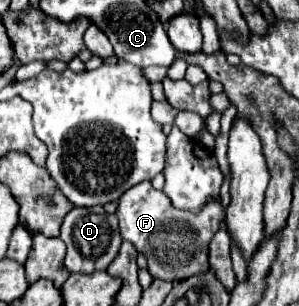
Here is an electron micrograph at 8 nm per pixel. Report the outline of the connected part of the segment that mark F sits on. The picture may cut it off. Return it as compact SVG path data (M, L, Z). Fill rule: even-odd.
M146 181L122 195L116 215L120 219L122 239L130 241L138 253L148 257L148 271L158 279L182 281L208 269L208 245L220 227L224 211L220 201L206 203L198 215L174 209L170 199Z

